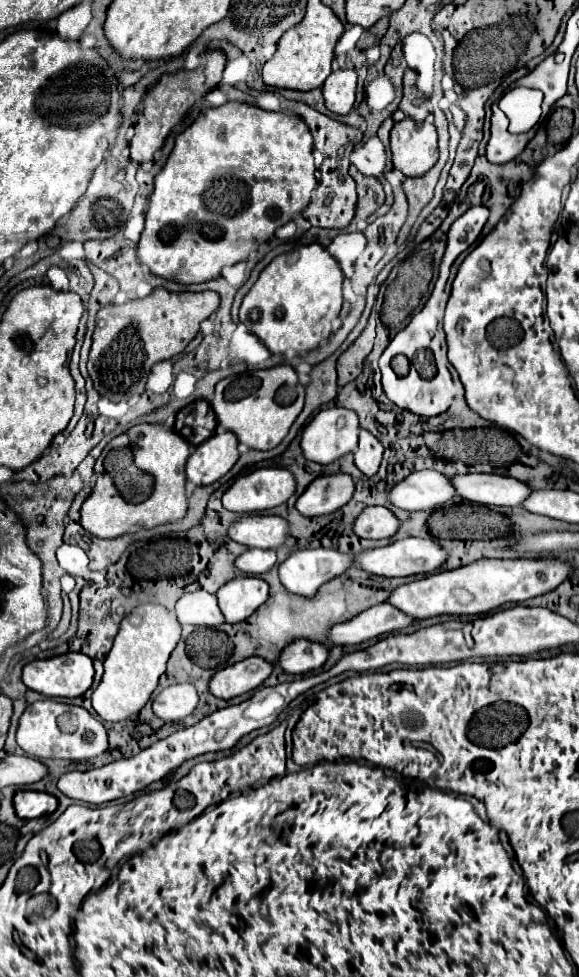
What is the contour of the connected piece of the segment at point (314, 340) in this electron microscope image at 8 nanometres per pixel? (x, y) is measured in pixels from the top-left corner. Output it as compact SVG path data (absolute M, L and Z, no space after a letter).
M319 244L299 246L277 256L245 294L239 308L239 320L267 346L271 354L283 354L293 348L305 354L327 340L331 322L339 316L343 296L343 272L335 258Z

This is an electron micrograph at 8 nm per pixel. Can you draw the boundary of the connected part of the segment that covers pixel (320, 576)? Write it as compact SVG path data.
M331 548L297 550L279 566L279 578L291 594L309 598L315 596L321 584L341 576L353 566L353 554L343 554Z

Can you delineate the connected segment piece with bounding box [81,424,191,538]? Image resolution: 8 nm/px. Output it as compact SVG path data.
M139 424L129 428L125 434L111 440L115 446L133 448L133 456L137 456L137 468L151 474L155 478L153 494L141 504L129 504L117 492L113 478L109 474L99 474L97 484L81 506L81 526L97 538L117 538L123 534L139 532L141 528L155 528L159 524L177 522L187 512L187 496L185 496L185 476L183 468L187 456L191 454L191 444L183 440L173 428L159 424Z

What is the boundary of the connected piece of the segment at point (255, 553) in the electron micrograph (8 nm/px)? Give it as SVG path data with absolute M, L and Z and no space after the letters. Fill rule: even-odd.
M249 548L247 552L243 552L235 560L235 566L245 574L269 572L273 564L275 564L275 552L273 550L259 550L259 548Z

